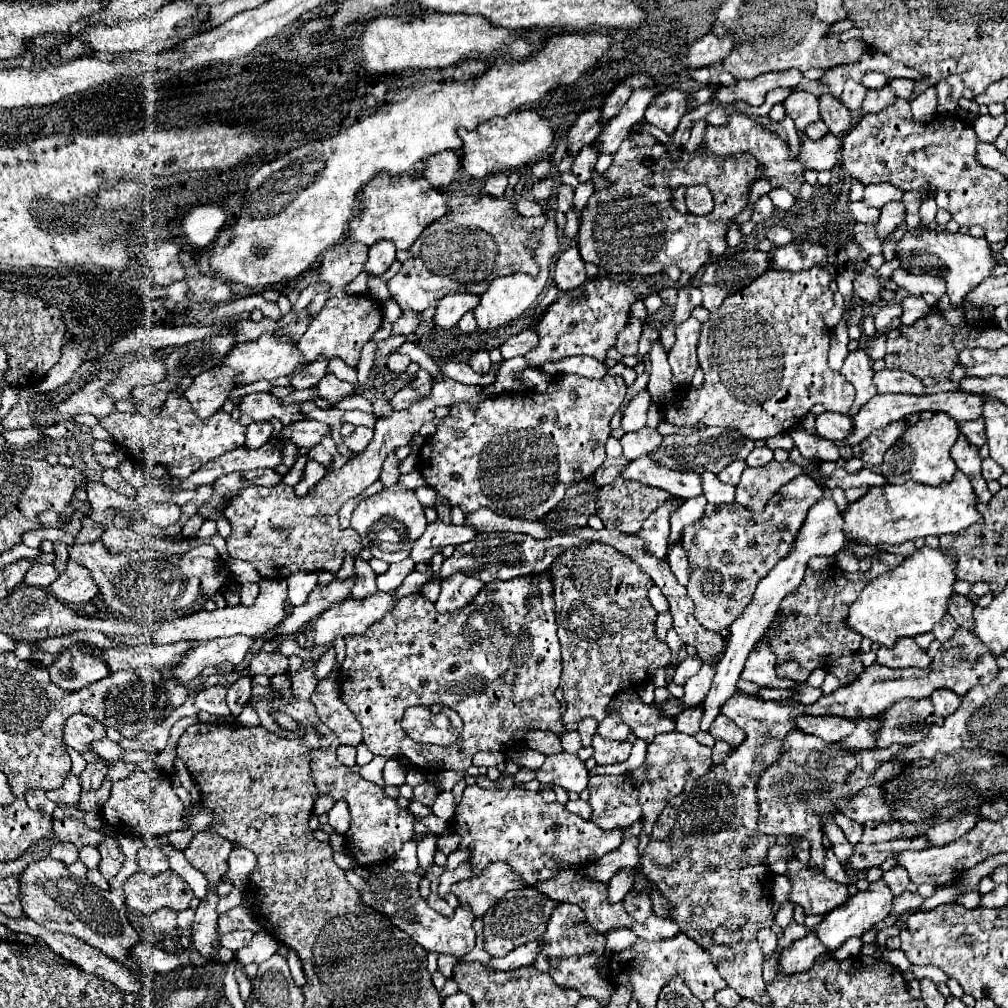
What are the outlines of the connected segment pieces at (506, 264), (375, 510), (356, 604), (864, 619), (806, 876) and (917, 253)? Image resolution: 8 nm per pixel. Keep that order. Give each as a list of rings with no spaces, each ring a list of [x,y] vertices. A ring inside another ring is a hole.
[[[463,174],[462,181],[456,183],[457,189],[444,193],[448,206],[456,209],[424,229],[410,247],[410,257],[402,263],[402,269],[388,281],[390,299],[396,301],[402,311],[424,311],[430,303],[448,293],[482,295],[484,289],[502,275],[518,271],[532,277],[538,275],[538,265],[526,249],[526,239],[534,229],[546,223],[546,217],[526,219],[516,211],[510,199],[494,199],[486,195],[485,179]]]
[[[396,483],[396,485],[388,487],[388,489],[382,489],[380,493],[364,497],[356,505],[356,509],[352,513],[352,519],[350,519],[350,527],[360,535],[364,549],[368,549],[372,553],[372,557],[388,561],[388,563],[398,563],[398,561],[402,561],[402,559],[406,559],[410,555],[412,545],[382,545],[382,539],[380,539],[382,529],[376,529],[376,527],[378,527],[378,523],[384,523],[384,521],[402,523],[404,533],[406,533],[406,541],[410,541],[410,543],[414,543],[416,537],[420,537],[420,533],[424,533],[428,521],[424,517],[424,507],[420,505],[420,501],[416,499],[412,489],[406,489],[406,487]]]
[[[378,591],[366,599],[344,599],[342,603],[332,605],[316,619],[316,645],[328,645],[338,635],[364,633],[372,623],[380,621],[384,613],[392,611],[396,605],[396,593]]]
[[[924,545],[922,549],[906,557],[896,569],[880,575],[878,579],[870,581],[864,587],[858,601],[850,607],[848,627],[884,647],[896,645],[896,641],[902,637],[916,637],[920,633],[928,633],[936,623],[942,623],[942,617],[948,613],[948,601],[954,595],[954,581],[956,581],[956,555],[948,555],[940,547],[932,549]]]
[[[796,857],[788,859],[786,875],[792,883],[792,889],[790,889],[788,897],[794,905],[800,905],[806,911],[806,915],[824,915],[824,913],[830,913],[832,909],[844,905],[844,901],[848,901],[848,891],[842,883],[836,883],[836,881],[828,879],[822,871],[812,871],[812,865],[800,863]]]
[[[918,227],[914,231],[904,231],[904,237],[898,241],[898,247],[896,247],[896,257],[902,261],[902,269],[908,273],[926,273],[926,275],[946,277],[948,297],[954,307],[958,307],[960,301],[964,301],[964,297],[982,279],[990,277],[992,269],[998,265],[984,237],[976,239],[962,233],[928,231],[928,229],[918,229]]]

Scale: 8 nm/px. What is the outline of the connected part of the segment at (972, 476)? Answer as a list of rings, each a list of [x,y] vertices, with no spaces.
[[[960,435],[958,441],[954,443],[954,447],[952,447],[952,459],[954,459],[956,467],[962,473],[966,473],[966,477],[970,479],[970,483],[972,483],[978,499],[982,503],[988,503],[992,499],[992,493],[988,491],[986,481],[984,481],[984,477],[980,473],[982,459],[978,455],[978,449],[974,445],[968,445],[968,439],[964,435]]]

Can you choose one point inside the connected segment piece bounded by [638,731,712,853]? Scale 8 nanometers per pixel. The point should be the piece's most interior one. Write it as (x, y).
(674, 757)

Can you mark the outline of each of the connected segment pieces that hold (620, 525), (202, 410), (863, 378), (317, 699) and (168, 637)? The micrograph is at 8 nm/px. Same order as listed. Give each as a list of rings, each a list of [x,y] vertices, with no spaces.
[[[618,477],[614,483],[604,485],[598,493],[598,501],[596,501],[596,509],[598,509],[598,517],[602,519],[606,529],[616,529],[620,533],[636,533],[640,529],[640,525],[648,519],[648,515],[658,509],[660,505],[664,505],[664,501],[668,501],[672,495],[664,489],[658,487],[648,487],[642,485],[638,481],[628,481]]]
[[[214,367],[206,373],[196,375],[194,385],[184,391],[184,397],[190,401],[194,411],[202,419],[206,419],[224,405],[230,391],[234,389],[234,385],[236,385],[236,381],[234,381],[232,369]]]
[[[858,347],[856,351],[852,351],[846,357],[840,373],[846,381],[850,381],[856,387],[856,399],[850,409],[850,415],[854,417],[854,413],[858,413],[858,409],[876,395],[876,385],[872,381],[872,377],[874,377],[872,359],[868,357],[868,353],[862,347]]]
[[[324,677],[318,681],[310,701],[316,707],[320,721],[338,735],[342,745],[360,745],[362,743],[362,729],[360,721],[356,721],[354,713],[342,703],[340,691],[332,677]]]
[[[260,581],[260,595],[252,607],[226,607],[216,611],[198,611],[184,619],[176,619],[170,623],[158,623],[150,627],[152,641],[172,643],[172,641],[212,641],[218,637],[232,637],[232,635],[248,635],[260,637],[266,635],[284,615],[284,599],[286,599],[286,581]]]

